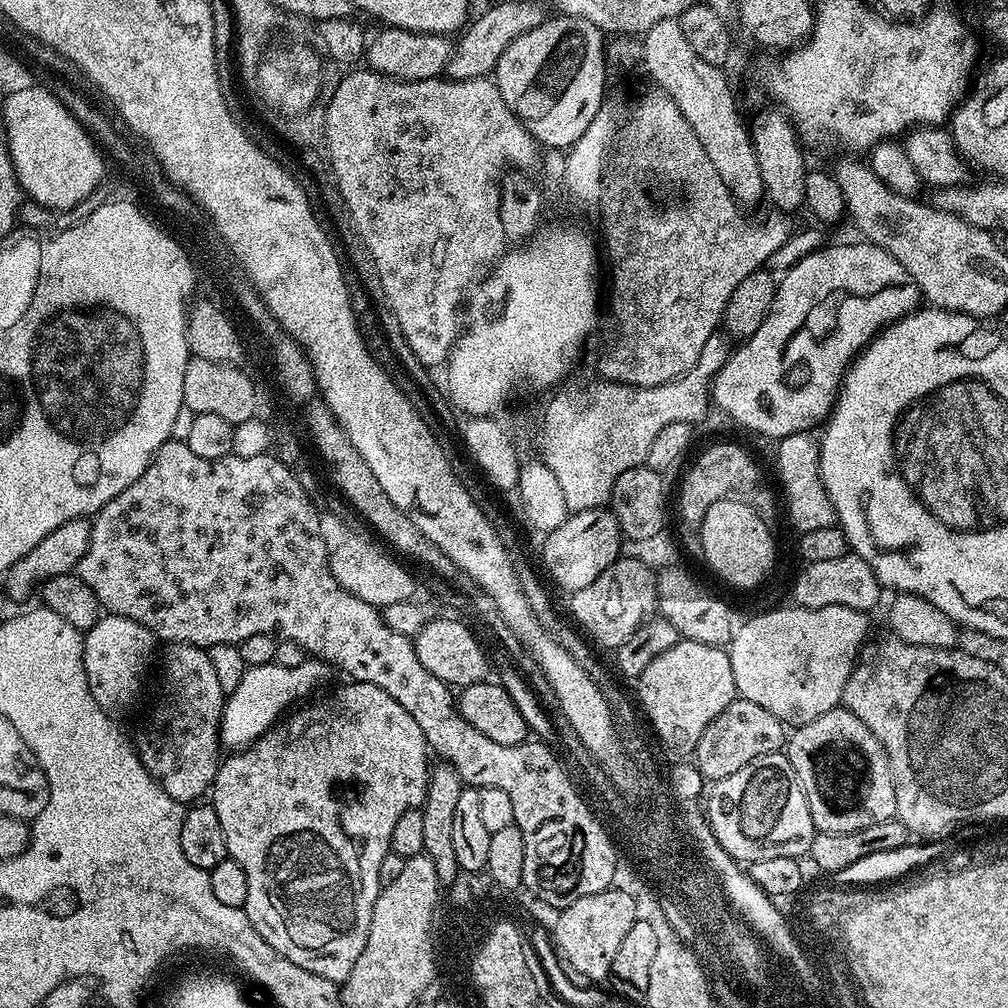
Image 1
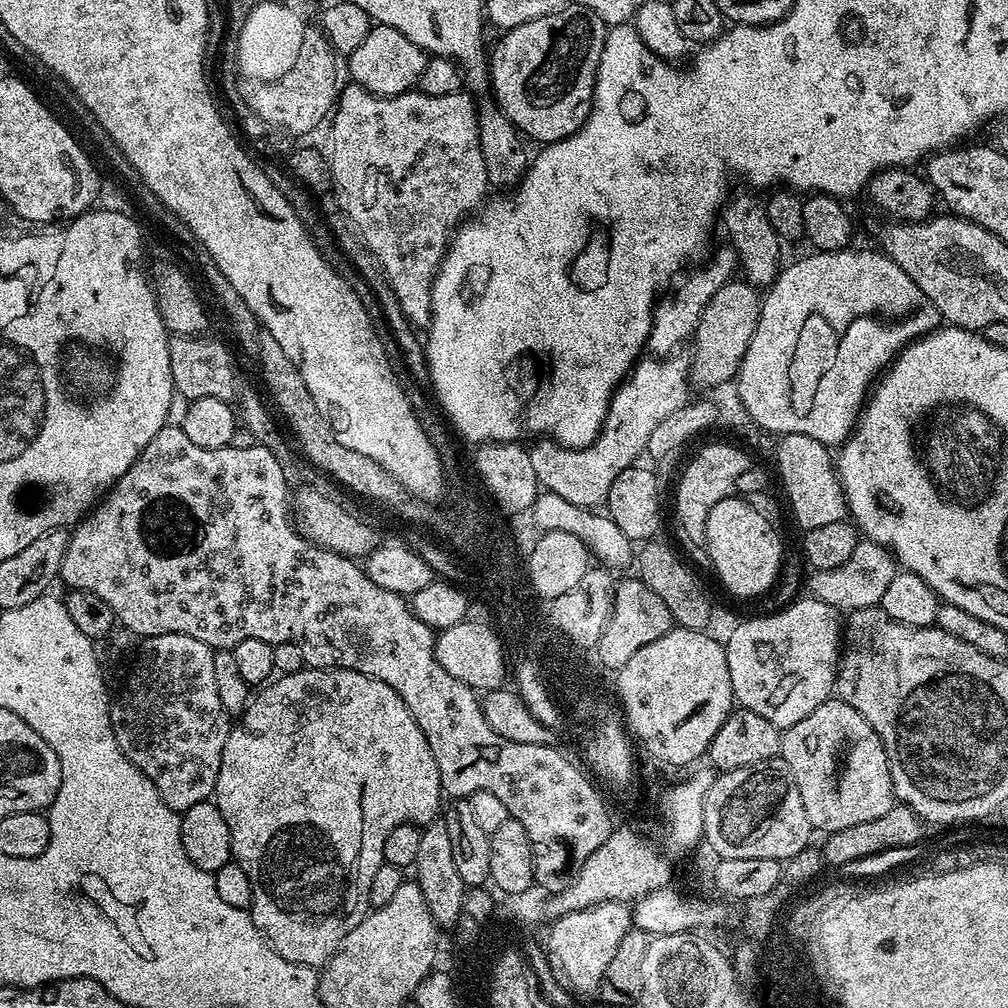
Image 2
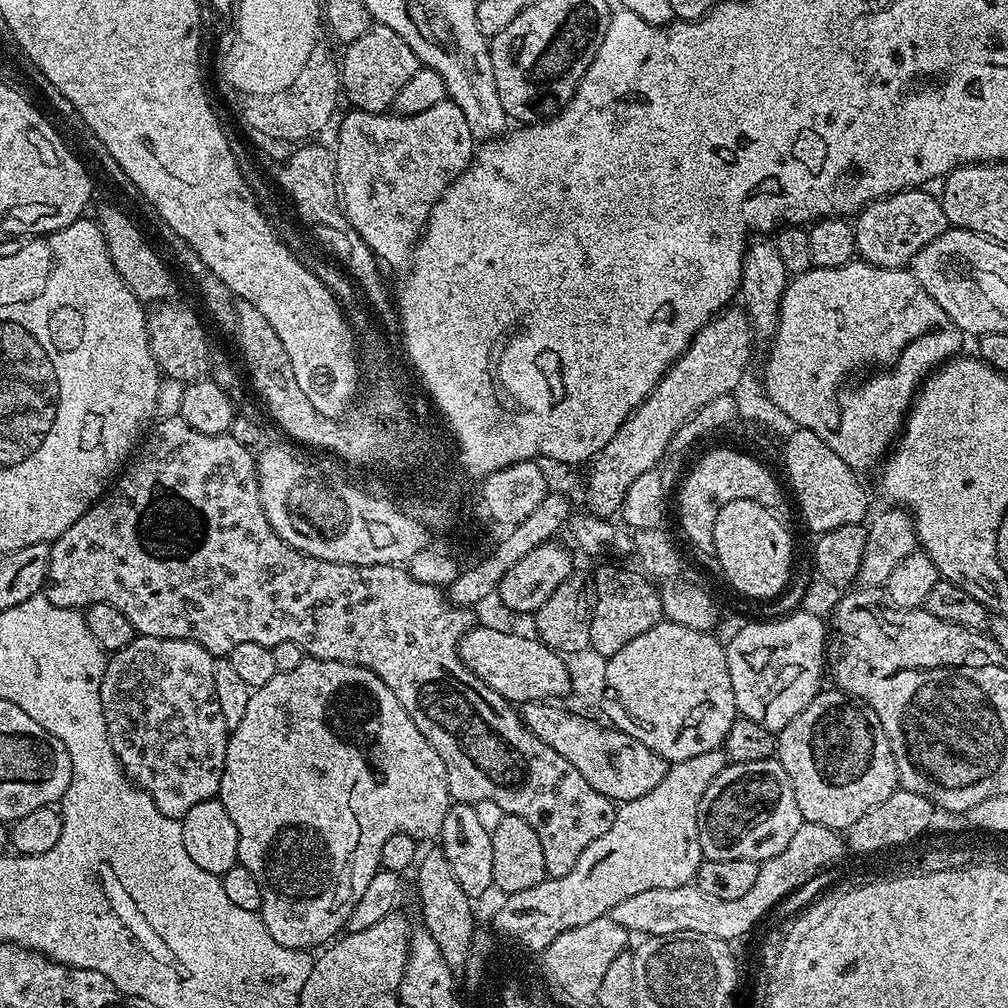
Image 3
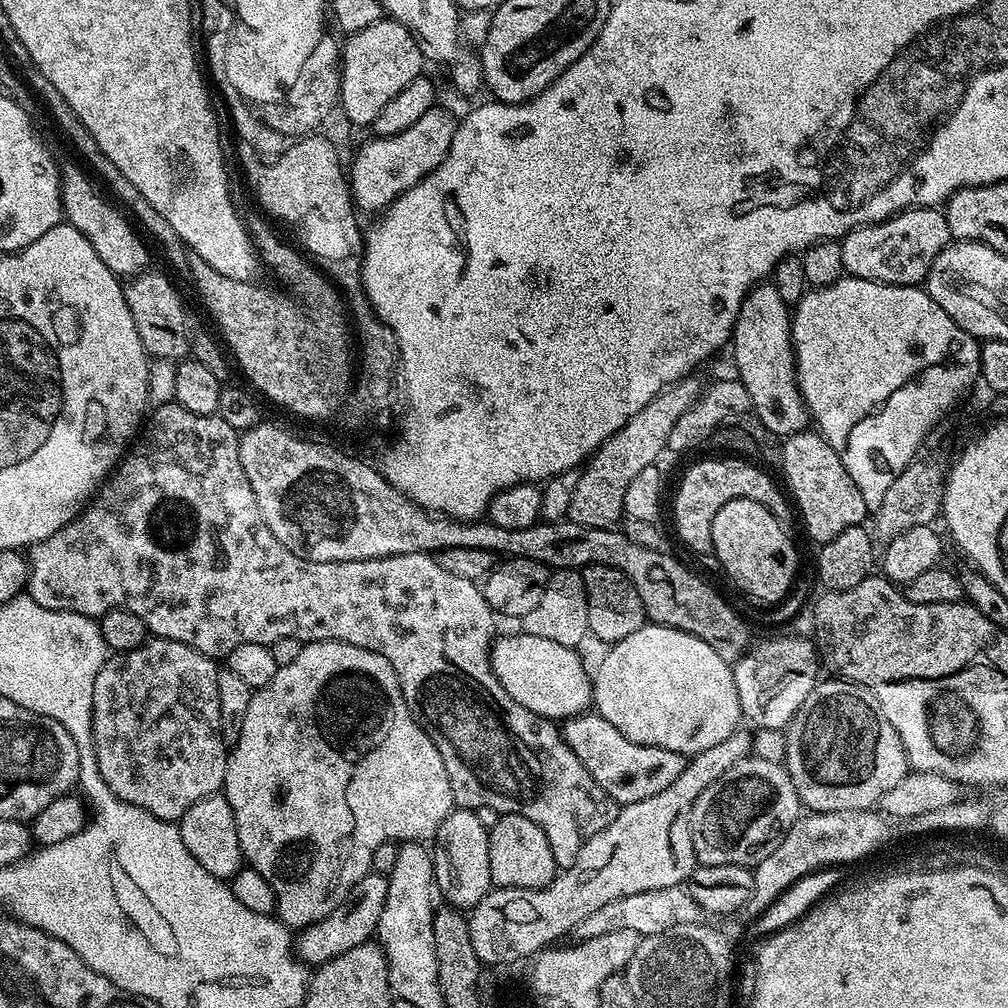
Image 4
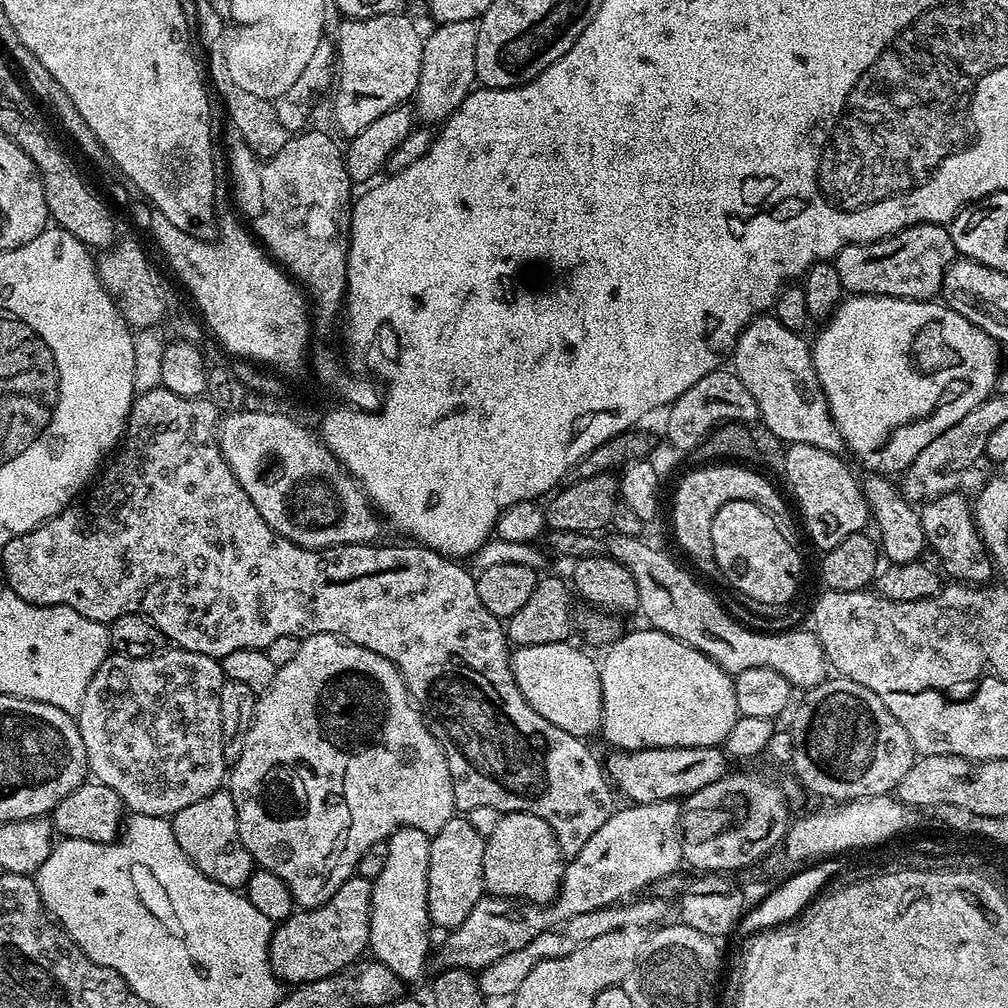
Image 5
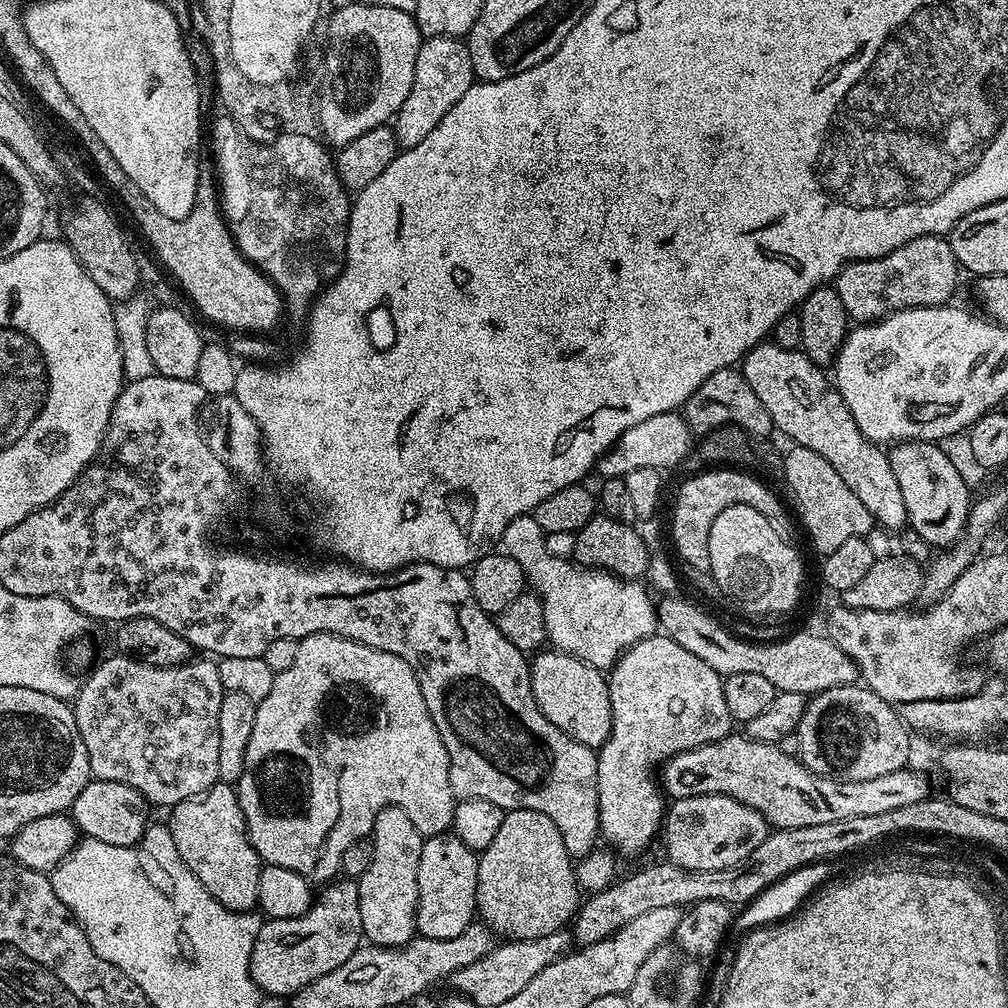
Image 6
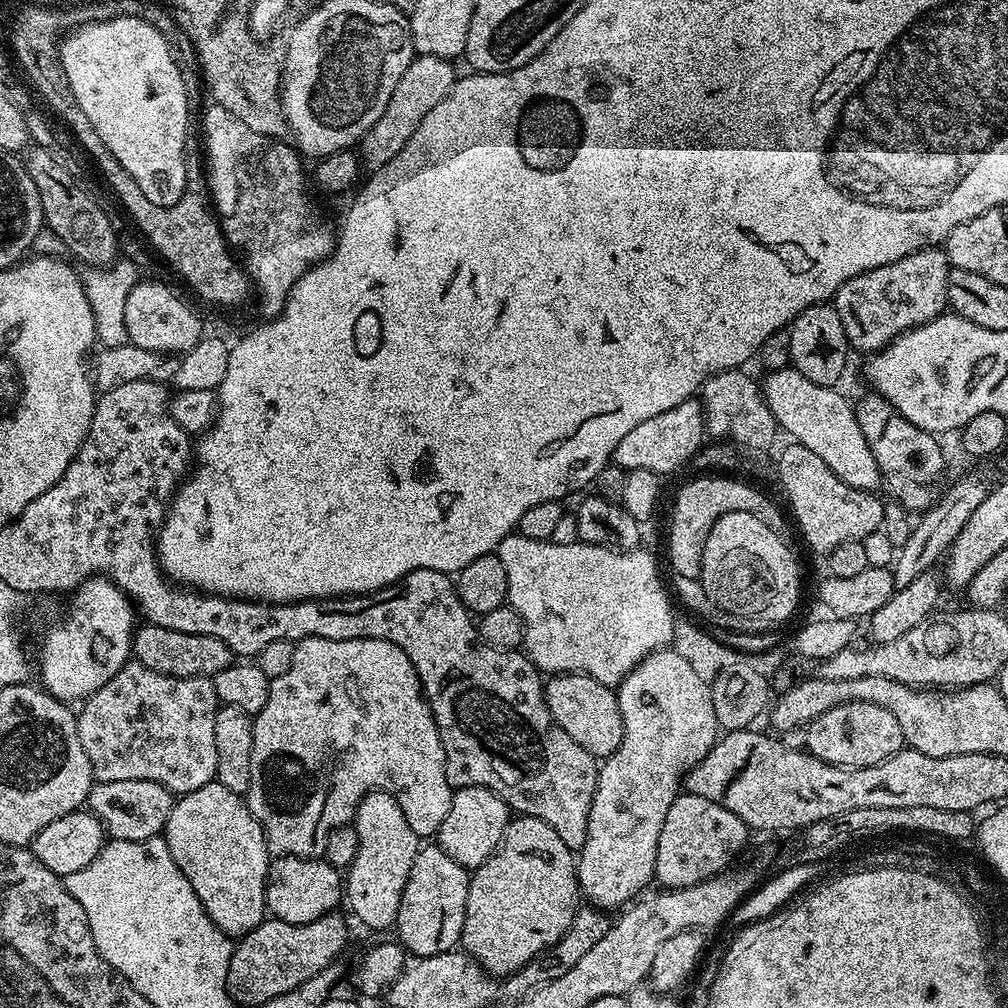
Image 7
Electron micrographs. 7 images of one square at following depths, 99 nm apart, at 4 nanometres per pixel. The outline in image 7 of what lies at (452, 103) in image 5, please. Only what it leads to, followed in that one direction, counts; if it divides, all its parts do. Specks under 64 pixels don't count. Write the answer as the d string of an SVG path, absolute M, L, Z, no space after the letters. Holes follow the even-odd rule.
M417 55L410 66L406 66L406 74L398 78L398 86L394 86L394 94L390 94L390 102L382 118L374 122L374 126L358 145L359 155L366 161L367 167L369 164L369 169L381 168L387 160L394 158L394 154L398 154L398 150L402 150L402 146L410 142L410 134L418 130L422 118L426 118L426 114L430 114L430 110L434 110L434 106L438 106L438 102L446 98L458 79L458 72L452 67L453 61L422 55Z

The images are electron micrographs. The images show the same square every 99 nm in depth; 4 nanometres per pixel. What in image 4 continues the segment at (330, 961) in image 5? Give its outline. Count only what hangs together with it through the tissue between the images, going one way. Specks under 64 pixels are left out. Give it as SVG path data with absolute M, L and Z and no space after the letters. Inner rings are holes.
M369 872L350 890L344 903L338 905L326 918L314 922L308 928L299 929L294 940L294 952L305 965L319 966L338 958L338 954L346 954L346 950L354 950L354 946L367 944L376 935L378 918L382 918L382 910L386 904L388 889L387 875Z

